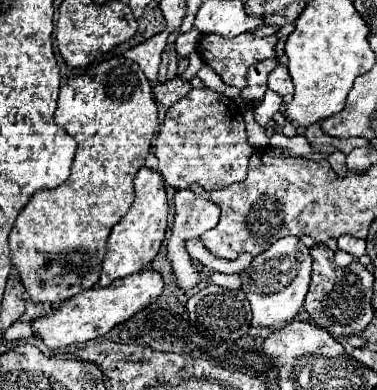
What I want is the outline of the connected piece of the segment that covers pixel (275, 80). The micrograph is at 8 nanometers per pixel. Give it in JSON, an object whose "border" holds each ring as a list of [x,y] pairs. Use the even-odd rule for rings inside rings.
{"border":[[[278,64],[270,76],[268,76],[268,88],[274,90],[276,94],[280,96],[286,96],[286,94],[292,94],[294,92],[294,84],[290,80],[290,74],[288,74],[288,68],[284,64]]]}

